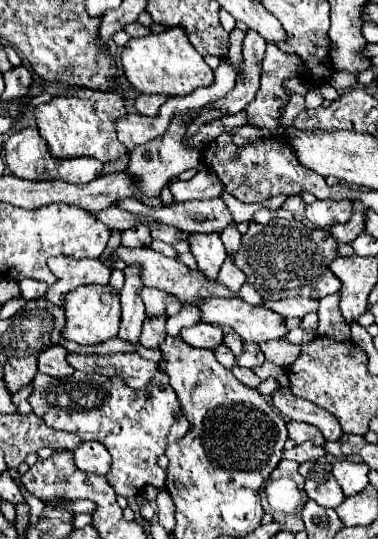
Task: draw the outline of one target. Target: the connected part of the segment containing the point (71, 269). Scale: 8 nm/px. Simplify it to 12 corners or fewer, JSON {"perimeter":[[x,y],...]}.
{"perimeter":[[50,258],[58,282],[48,300],[64,302],[78,286],[108,284],[110,268],[96,258]]}

